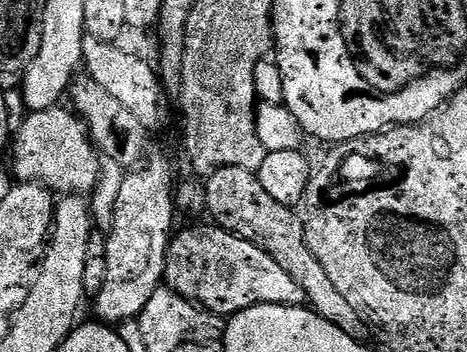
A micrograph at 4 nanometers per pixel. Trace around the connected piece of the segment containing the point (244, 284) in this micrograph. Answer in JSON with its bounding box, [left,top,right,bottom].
[165,227,306,318]

